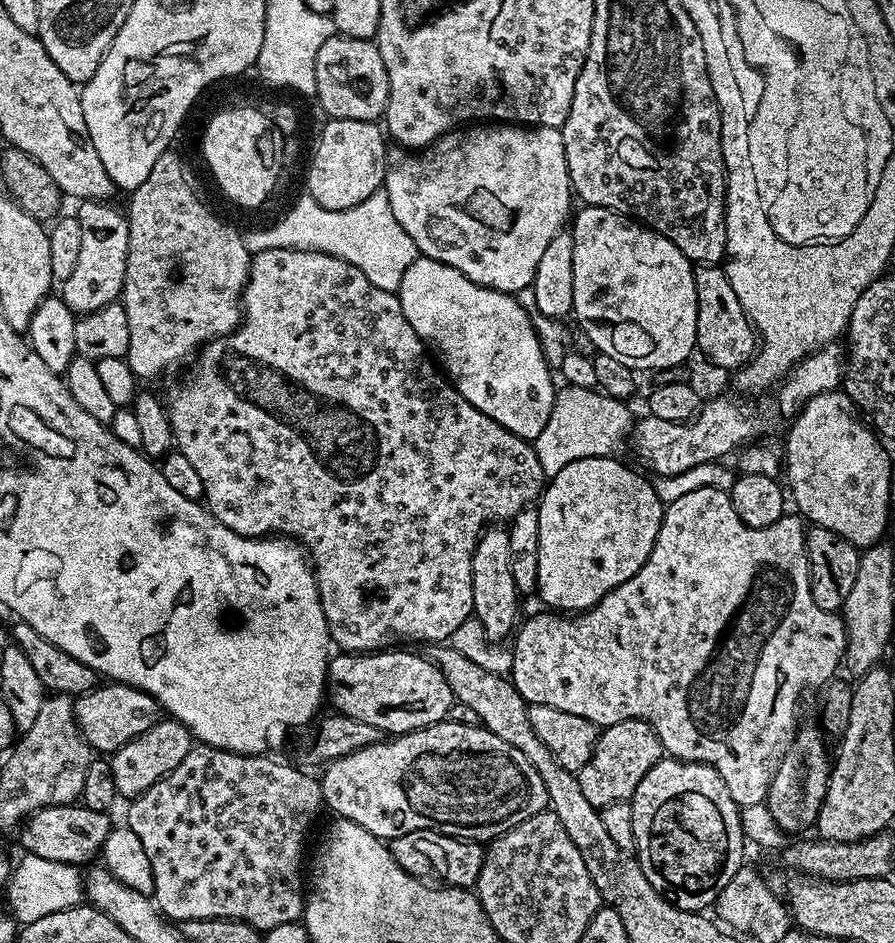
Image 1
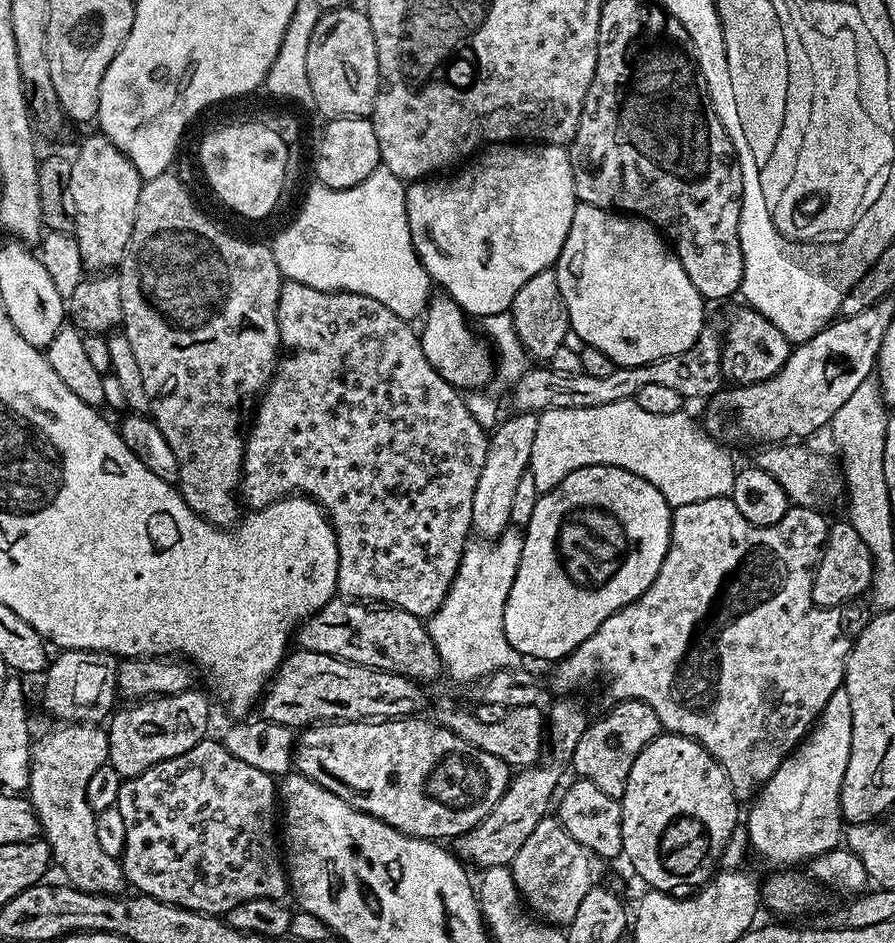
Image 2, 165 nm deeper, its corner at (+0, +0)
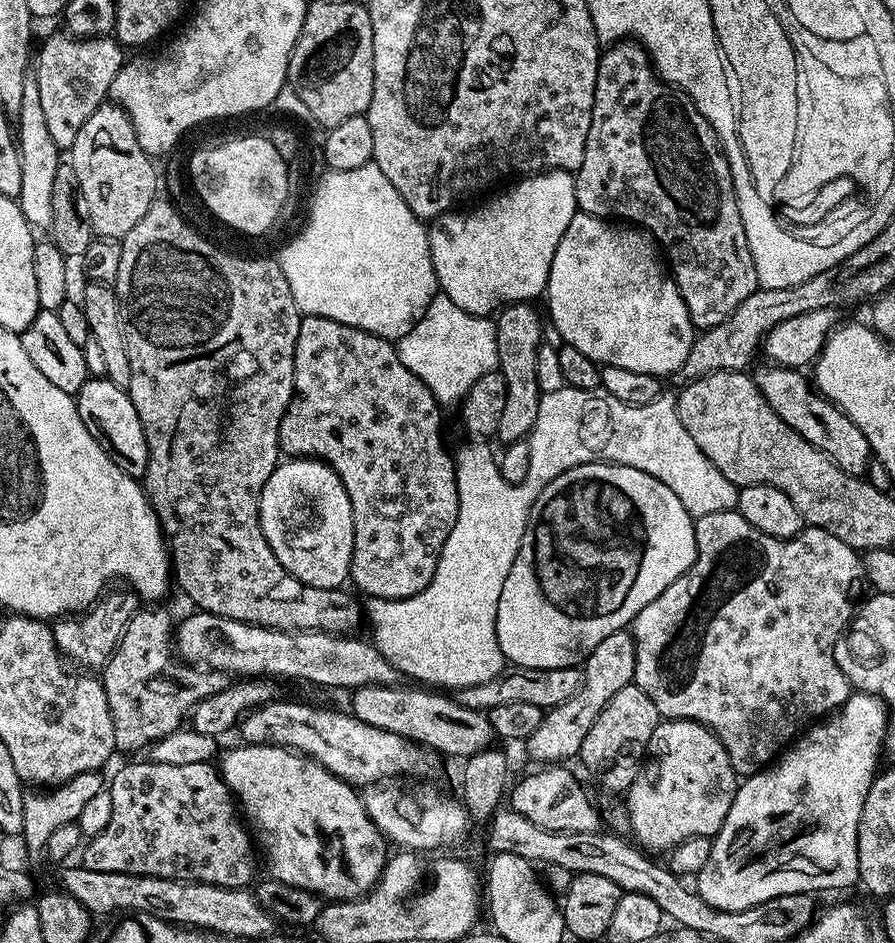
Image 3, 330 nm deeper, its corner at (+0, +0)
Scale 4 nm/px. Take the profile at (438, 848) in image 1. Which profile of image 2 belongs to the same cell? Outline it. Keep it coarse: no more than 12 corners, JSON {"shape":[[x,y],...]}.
{"shape":[[580,698],[546,712],[549,764],[519,769],[492,813],[455,837],[480,870],[509,867],[547,817],[590,715]]}

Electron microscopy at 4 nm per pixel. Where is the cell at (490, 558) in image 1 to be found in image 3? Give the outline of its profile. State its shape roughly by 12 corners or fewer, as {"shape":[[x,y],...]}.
{"shape":[[528,302],[495,317],[506,406],[495,439],[525,439],[538,422],[545,321]]}

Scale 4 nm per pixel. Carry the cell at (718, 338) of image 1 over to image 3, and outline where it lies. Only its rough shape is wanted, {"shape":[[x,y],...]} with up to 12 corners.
{"shape":[[798,368],[754,372],[762,398],[846,474],[873,459],[866,434]]}

